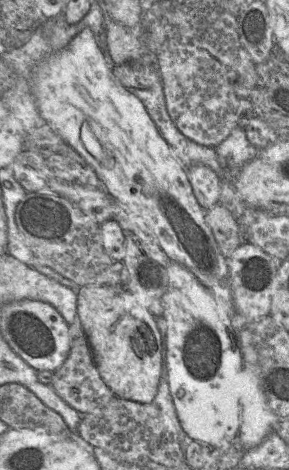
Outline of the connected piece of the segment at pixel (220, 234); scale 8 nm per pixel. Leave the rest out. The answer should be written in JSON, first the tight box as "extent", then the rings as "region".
{"extent":[205,204,241,259],"region":[[[220,204],[205,211],[205,219],[222,255],[228,259],[241,245],[241,231],[237,219]]]}

